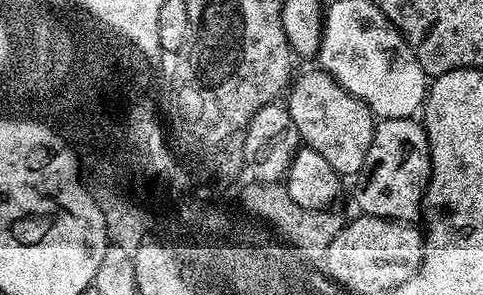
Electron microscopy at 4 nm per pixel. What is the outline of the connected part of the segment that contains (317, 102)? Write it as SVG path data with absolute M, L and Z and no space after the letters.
M314 71L305 73L300 80L298 77L290 85L285 100L287 113L293 118L293 126L297 126L297 134L306 147L317 150L340 177L358 177L373 142L377 117L365 102L349 94L349 90L342 88L327 72Z

